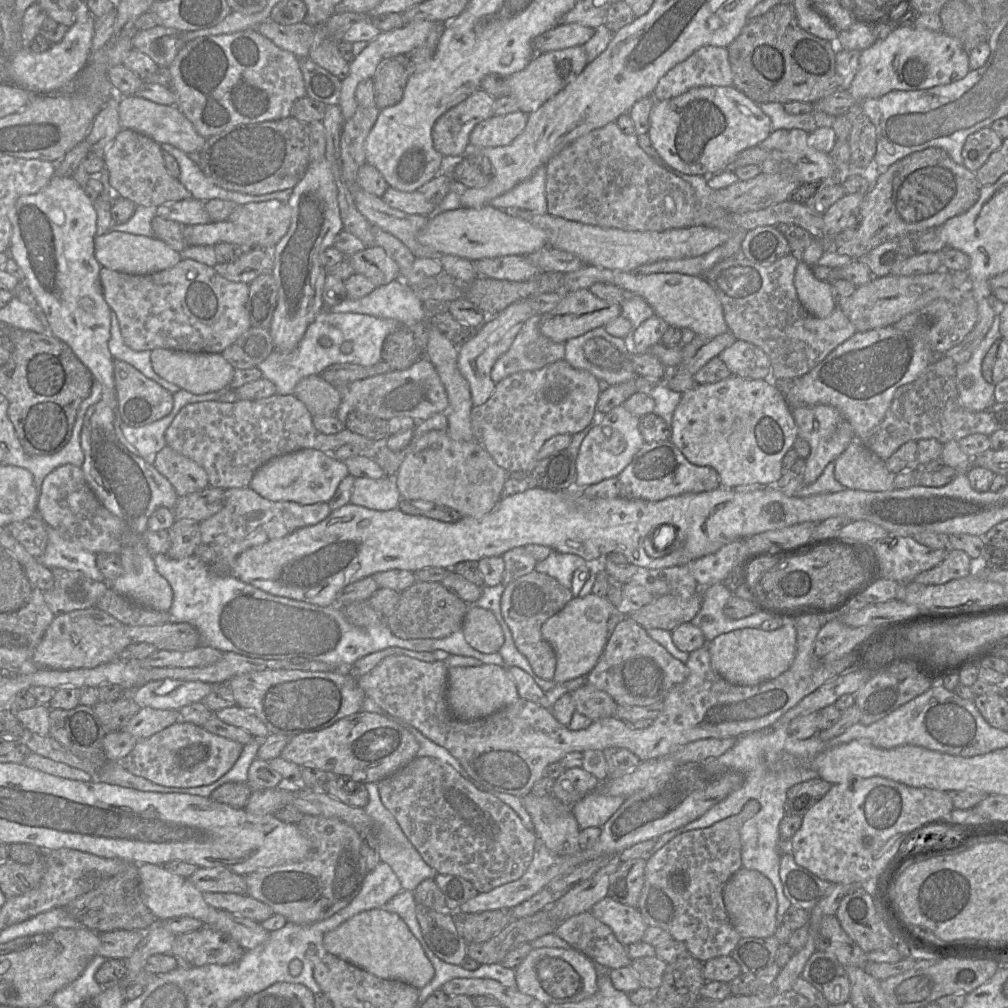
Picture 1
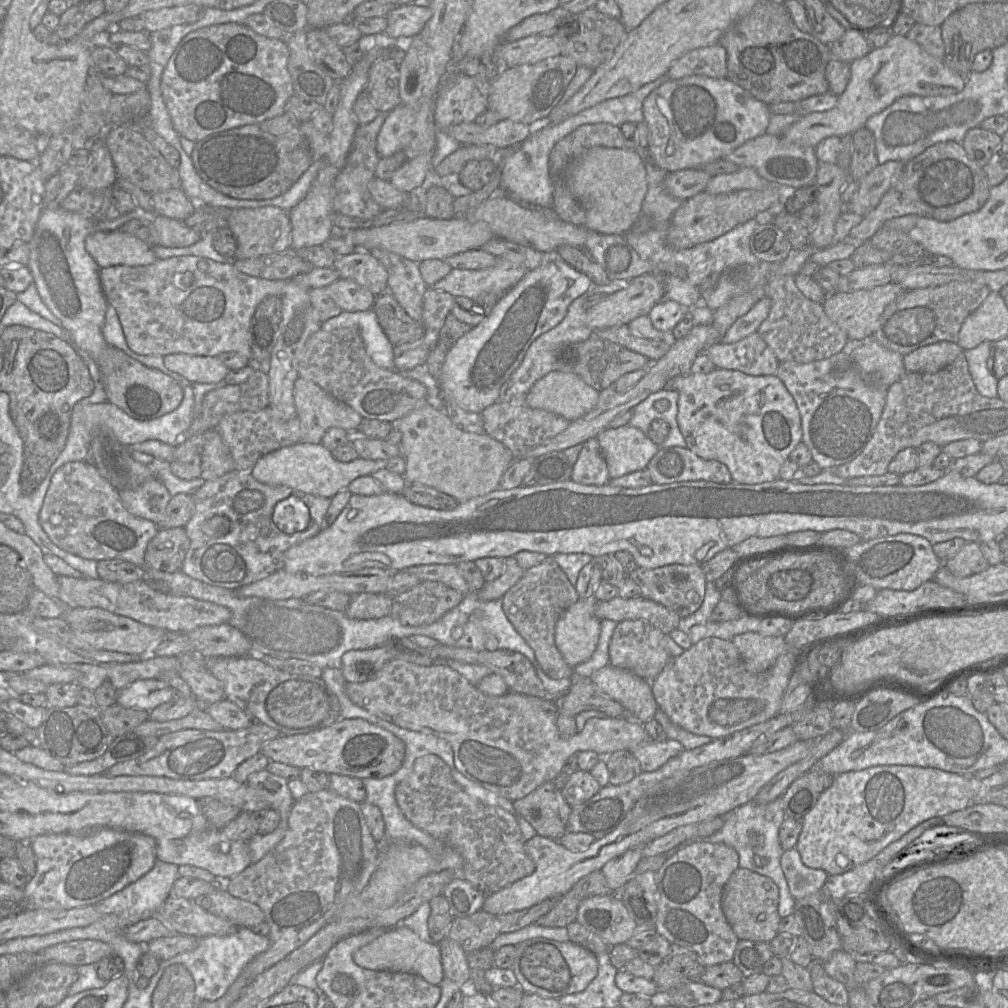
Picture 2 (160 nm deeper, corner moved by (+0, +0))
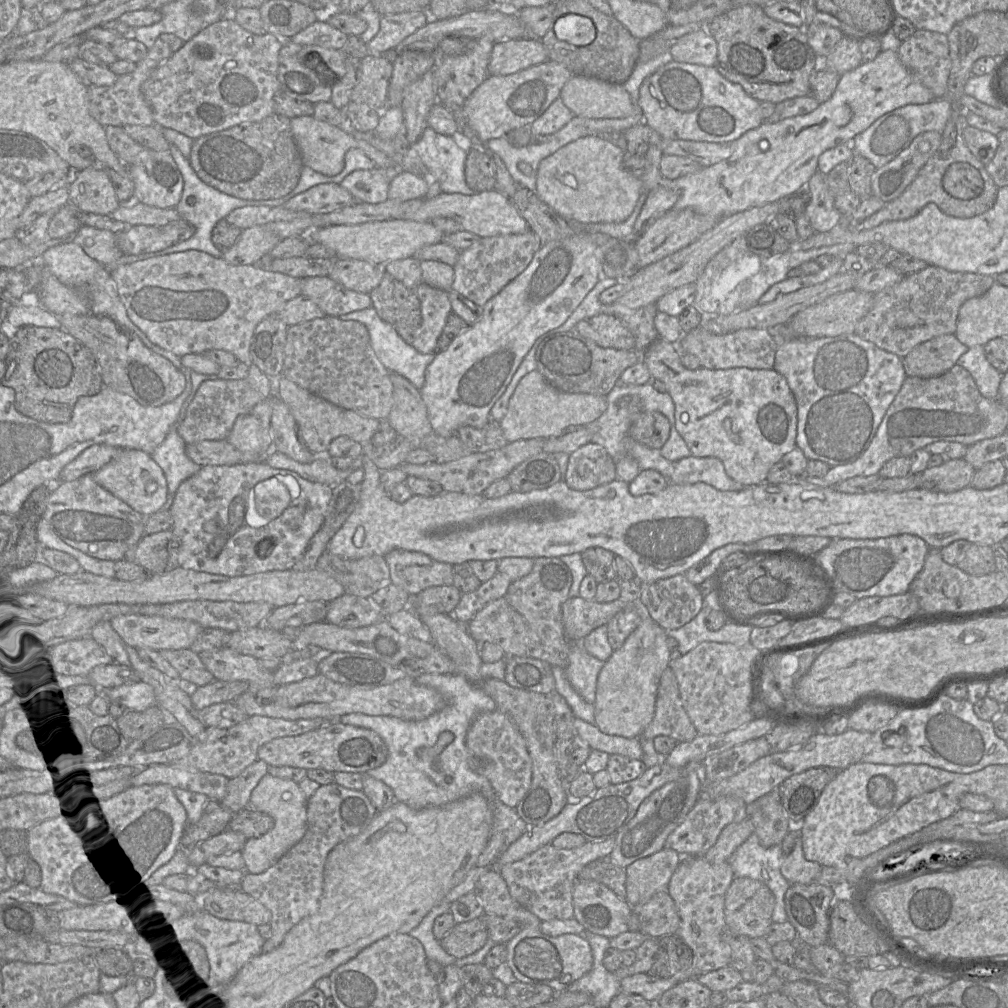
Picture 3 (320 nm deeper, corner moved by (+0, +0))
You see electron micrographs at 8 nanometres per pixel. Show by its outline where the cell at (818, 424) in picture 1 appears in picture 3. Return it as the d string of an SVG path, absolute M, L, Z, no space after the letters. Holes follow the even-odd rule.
M856 333L843 334L836 337L796 338L788 341L780 341L773 369L786 378L797 403L798 429L796 446L803 451L808 460L820 460L830 466L850 464L867 450L877 433L885 413L907 377L901 357L877 347L870 341L862 339Z

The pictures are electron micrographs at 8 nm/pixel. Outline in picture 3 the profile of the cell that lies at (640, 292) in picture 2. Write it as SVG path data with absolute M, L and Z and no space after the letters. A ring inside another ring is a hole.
M775 201L721 218L712 229L705 232L687 247L656 263L652 263L637 270L630 279L630 289L622 297L617 299L615 303L630 309L637 309L651 303L656 303L661 297L674 289L690 283L695 283L704 272L709 261L719 251L739 236L747 235L756 225L769 222L781 212L782 202Z

